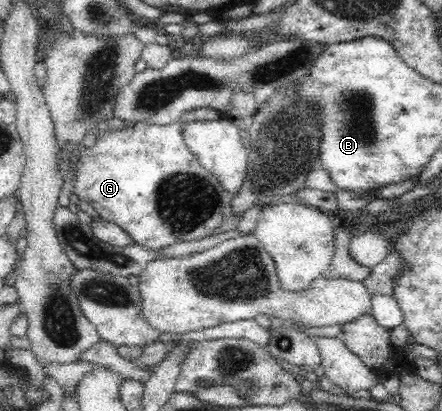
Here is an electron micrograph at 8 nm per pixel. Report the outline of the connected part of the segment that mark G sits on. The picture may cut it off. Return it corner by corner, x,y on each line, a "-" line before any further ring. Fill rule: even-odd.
151,120
134,123
134,128
107,130
94,148
79,150
80,162
74,172
74,194
94,207
101,220
124,229
132,243
158,250
177,243
211,236
232,212
229,194
220,181
204,168
188,150
183,139
183,124
152,124

